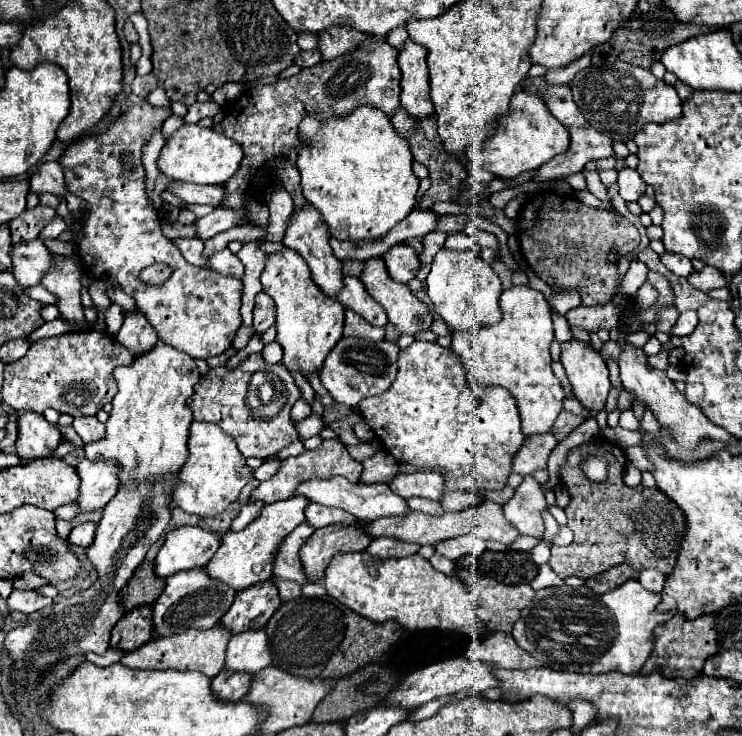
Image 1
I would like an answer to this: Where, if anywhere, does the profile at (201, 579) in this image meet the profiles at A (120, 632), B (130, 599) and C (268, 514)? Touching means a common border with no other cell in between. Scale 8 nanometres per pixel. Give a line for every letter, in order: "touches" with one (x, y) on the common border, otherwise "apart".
A: touches (152, 620)
B: touches (161, 593)
C: touches (220, 579)

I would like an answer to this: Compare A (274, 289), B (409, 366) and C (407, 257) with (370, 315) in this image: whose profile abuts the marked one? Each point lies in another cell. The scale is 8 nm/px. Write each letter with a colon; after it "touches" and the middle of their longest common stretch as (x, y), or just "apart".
A: touches (340, 302)
B: apart
C: apart

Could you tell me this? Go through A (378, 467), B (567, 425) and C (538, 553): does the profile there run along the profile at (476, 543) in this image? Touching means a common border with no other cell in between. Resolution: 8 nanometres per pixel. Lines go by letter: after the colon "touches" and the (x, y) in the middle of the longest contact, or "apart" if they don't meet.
A: apart
B: apart
C: apart

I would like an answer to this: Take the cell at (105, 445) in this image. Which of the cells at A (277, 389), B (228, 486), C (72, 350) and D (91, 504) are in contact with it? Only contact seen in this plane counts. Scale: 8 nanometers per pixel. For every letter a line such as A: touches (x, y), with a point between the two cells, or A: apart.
A: touches (188, 397)
B: touches (185, 463)
C: touches (115, 379)
D: touches (107, 461)

